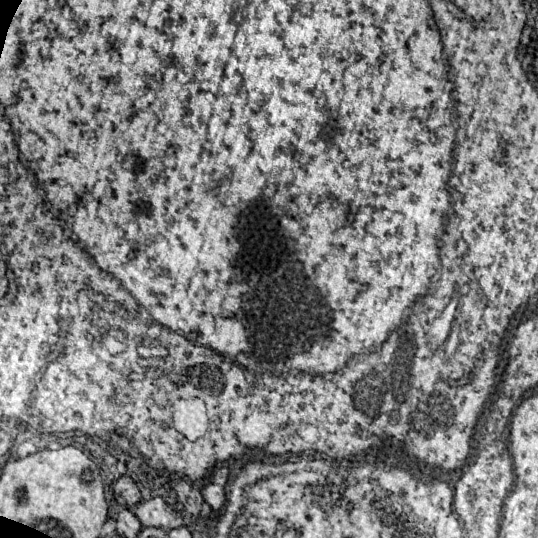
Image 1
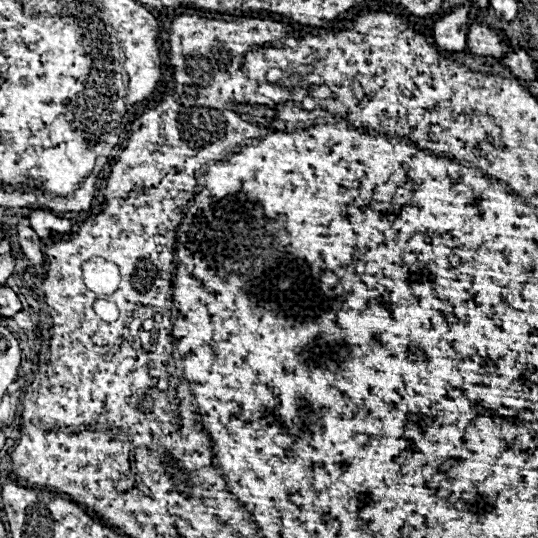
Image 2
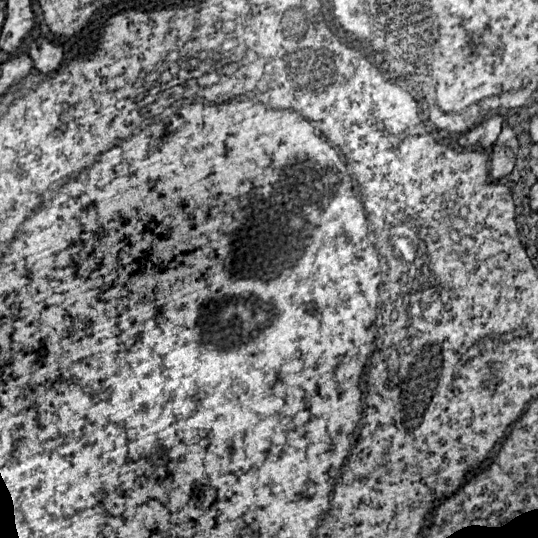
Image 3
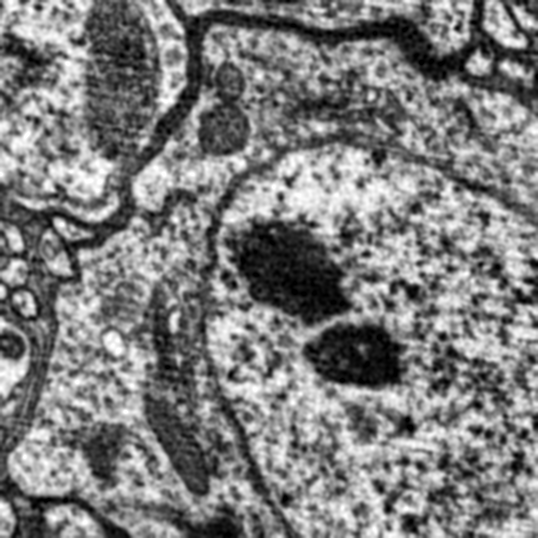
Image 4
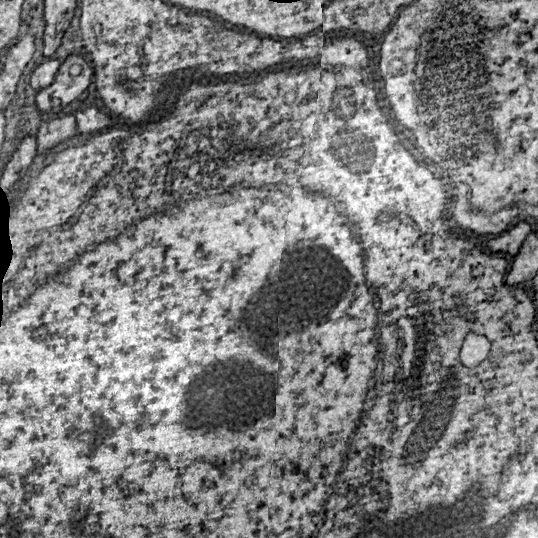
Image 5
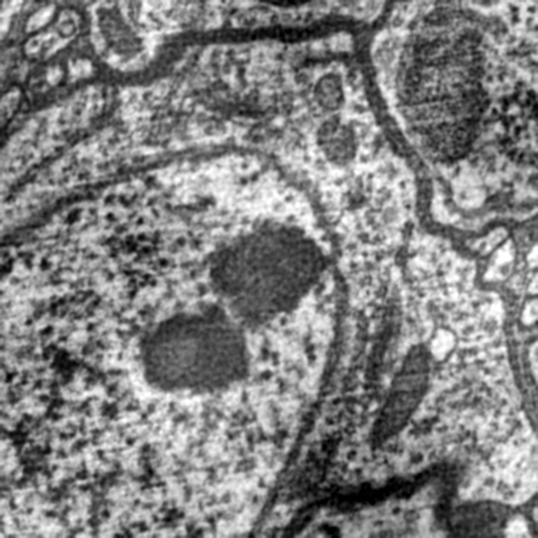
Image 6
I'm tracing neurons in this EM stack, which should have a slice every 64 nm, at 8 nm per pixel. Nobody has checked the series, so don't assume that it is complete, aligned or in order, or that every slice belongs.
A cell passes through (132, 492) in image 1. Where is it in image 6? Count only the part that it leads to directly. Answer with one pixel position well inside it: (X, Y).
(534, 310)

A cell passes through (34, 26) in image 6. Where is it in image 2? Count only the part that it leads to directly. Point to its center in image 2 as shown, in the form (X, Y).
(505, 5)

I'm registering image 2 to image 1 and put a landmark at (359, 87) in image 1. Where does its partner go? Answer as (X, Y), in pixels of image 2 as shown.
(471, 268)

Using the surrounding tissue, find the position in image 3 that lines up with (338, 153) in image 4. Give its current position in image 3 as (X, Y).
(204, 120)

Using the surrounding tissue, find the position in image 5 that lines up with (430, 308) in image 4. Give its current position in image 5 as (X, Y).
(155, 355)

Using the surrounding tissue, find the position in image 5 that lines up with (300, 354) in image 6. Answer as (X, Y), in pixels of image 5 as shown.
(334, 370)

